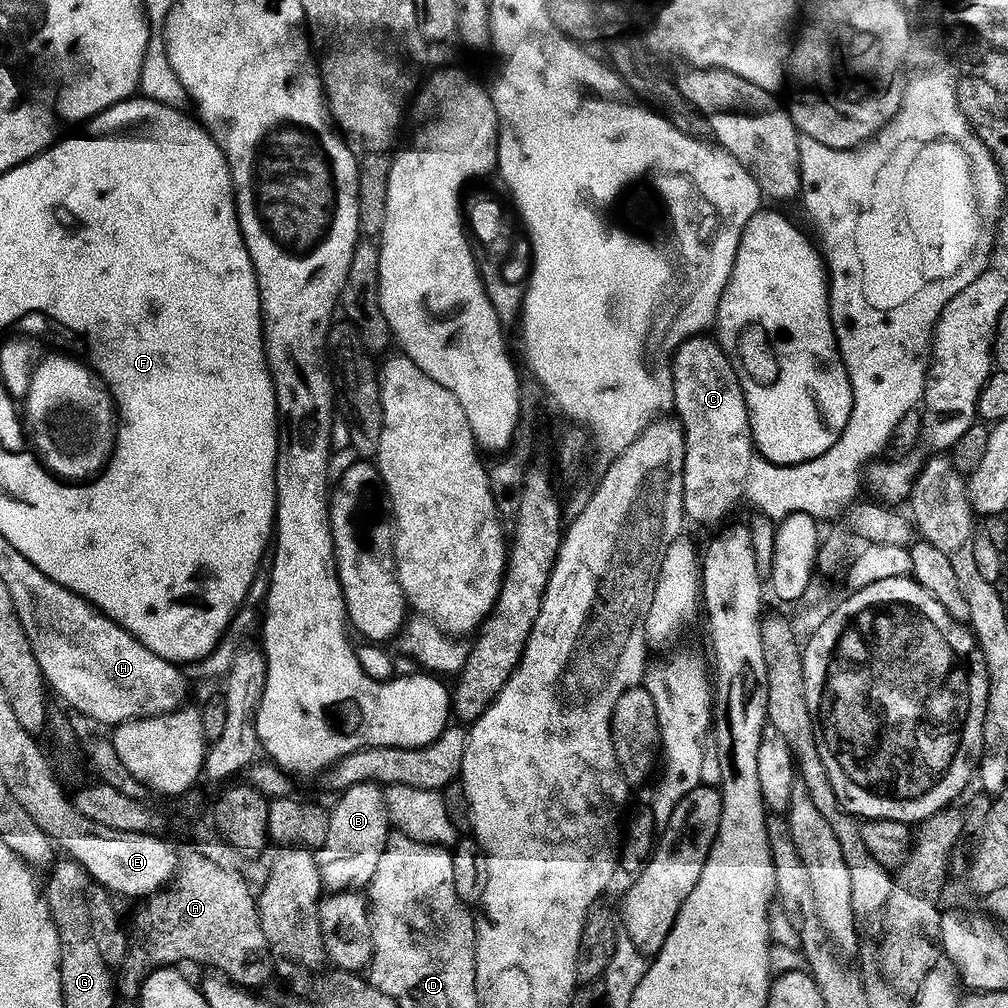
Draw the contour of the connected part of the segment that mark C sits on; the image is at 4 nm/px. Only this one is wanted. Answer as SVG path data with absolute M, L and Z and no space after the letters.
M709 336L691 337L672 366L672 408L684 431L683 504L689 521L710 524L723 518L745 497L745 480L754 455L752 431L749 429L748 407L741 389L739 373L727 352Z

